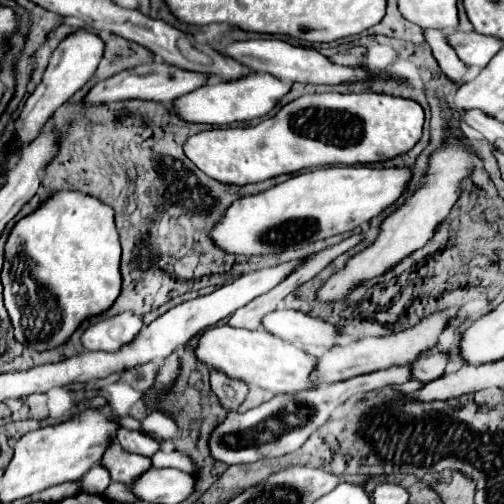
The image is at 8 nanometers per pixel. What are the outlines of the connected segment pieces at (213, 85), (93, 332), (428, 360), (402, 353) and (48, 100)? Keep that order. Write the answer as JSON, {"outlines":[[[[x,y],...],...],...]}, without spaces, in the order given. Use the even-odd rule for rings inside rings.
{"outlines":[[[[249,72],[243,76],[243,80],[211,80],[209,84],[189,92],[187,96],[181,96],[175,100],[173,110],[189,122],[205,122],[205,124],[231,124],[231,122],[245,122],[253,118],[261,118],[269,114],[275,104],[291,92],[291,84],[275,80],[275,76]]],[[[123,312],[115,318],[101,320],[89,326],[81,340],[87,350],[117,352],[117,348],[123,348],[123,344],[129,344],[141,332],[141,328],[143,328],[141,316],[133,312]]],[[[429,354],[421,356],[413,366],[411,366],[411,378],[421,380],[421,382],[431,382],[439,378],[445,372],[445,366],[449,362],[447,354]]],[[[455,308],[435,312],[435,314],[425,316],[419,324],[415,324],[415,326],[403,330],[403,332],[395,332],[395,334],[379,336],[379,338],[363,338],[363,340],[359,340],[355,344],[349,344],[349,346],[331,348],[317,364],[315,384],[331,384],[331,382],[347,380],[347,378],[353,378],[353,376],[359,376],[359,374],[369,374],[369,372],[385,370],[385,368],[391,368],[391,366],[405,366],[405,364],[415,362],[423,352],[437,346],[437,338],[449,326],[455,312],[457,312]]],[[[79,30],[75,34],[71,34],[69,38],[65,38],[57,50],[53,52],[49,66],[45,70],[45,76],[41,80],[41,84],[35,88],[35,92],[29,96],[29,100],[23,106],[23,112],[19,116],[19,120],[15,122],[17,128],[17,146],[21,144],[29,144],[31,140],[35,140],[43,128],[43,124],[53,116],[53,112],[65,104],[95,72],[99,60],[103,56],[103,40],[91,32],[91,30]]]]}

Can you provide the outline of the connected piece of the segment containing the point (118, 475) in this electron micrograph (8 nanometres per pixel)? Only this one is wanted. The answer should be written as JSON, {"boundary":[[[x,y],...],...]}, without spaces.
{"boundary":[[[109,446],[103,454],[101,464],[111,472],[111,480],[123,484],[129,484],[131,480],[143,476],[143,472],[147,472],[153,466],[151,458],[123,452],[119,446]]]}

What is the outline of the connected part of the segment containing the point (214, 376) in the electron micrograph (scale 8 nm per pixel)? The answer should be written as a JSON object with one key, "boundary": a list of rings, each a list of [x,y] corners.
{"boundary":[[[211,370],[211,388],[219,396],[221,404],[229,410],[239,408],[247,396],[247,384],[243,384],[241,380],[231,380],[219,370]]]}

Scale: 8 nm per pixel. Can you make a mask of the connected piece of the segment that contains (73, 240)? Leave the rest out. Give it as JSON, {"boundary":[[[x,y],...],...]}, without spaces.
{"boundary":[[[63,190],[51,196],[41,208],[19,220],[5,244],[5,264],[1,272],[5,308],[15,328],[15,340],[31,350],[45,352],[63,346],[71,334],[91,316],[111,308],[121,292],[121,246],[113,224],[113,210],[81,192]]]}

